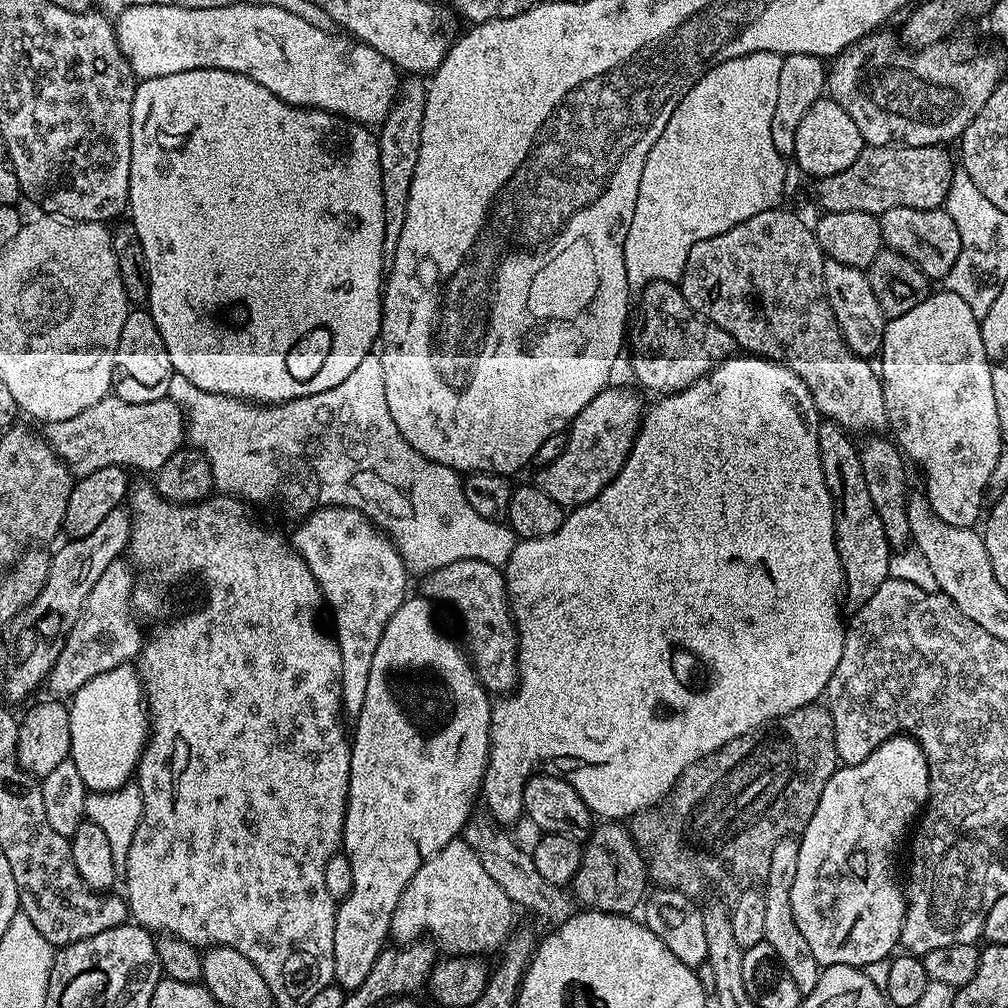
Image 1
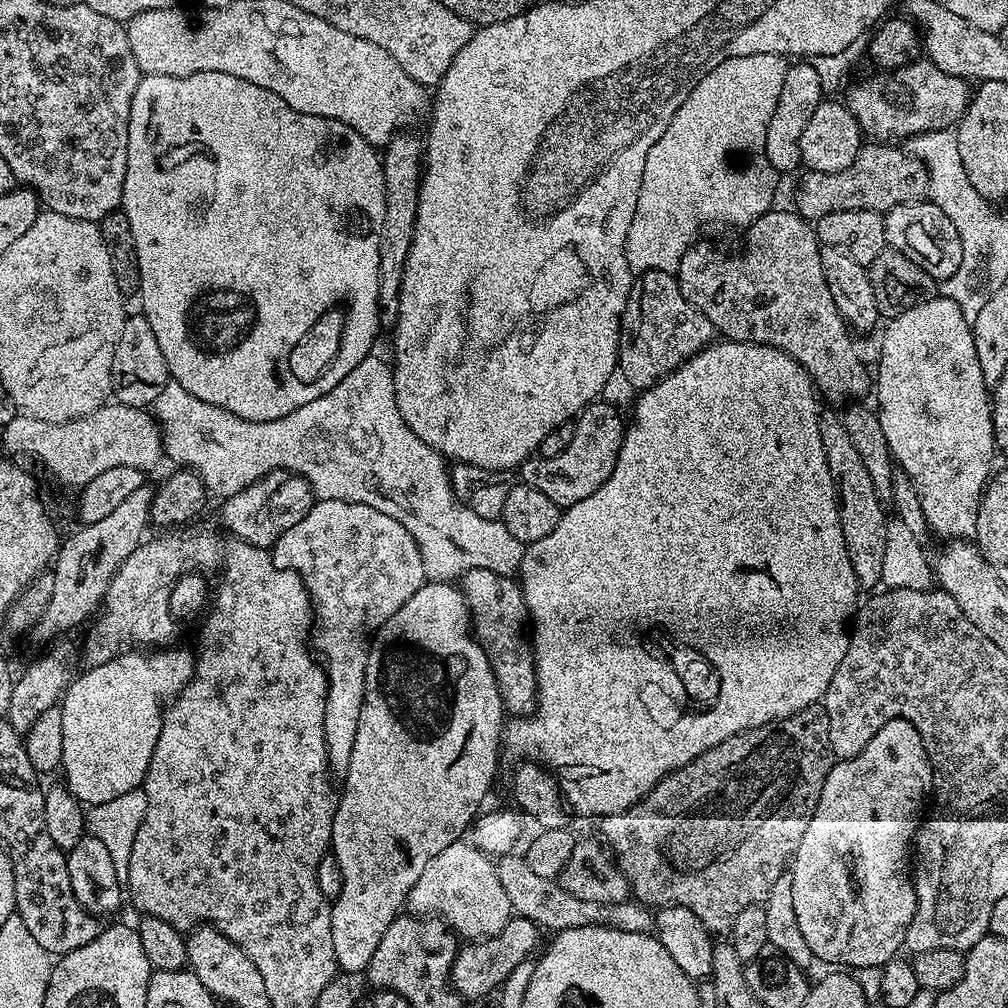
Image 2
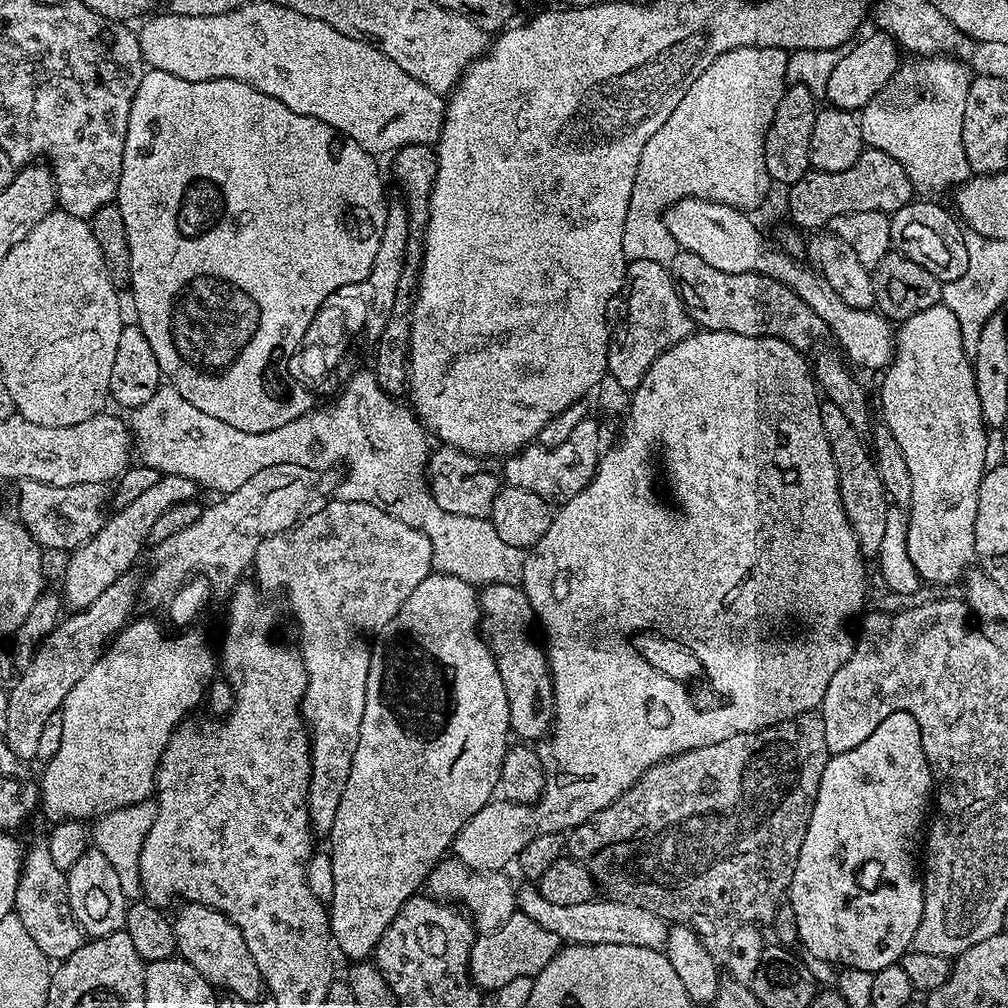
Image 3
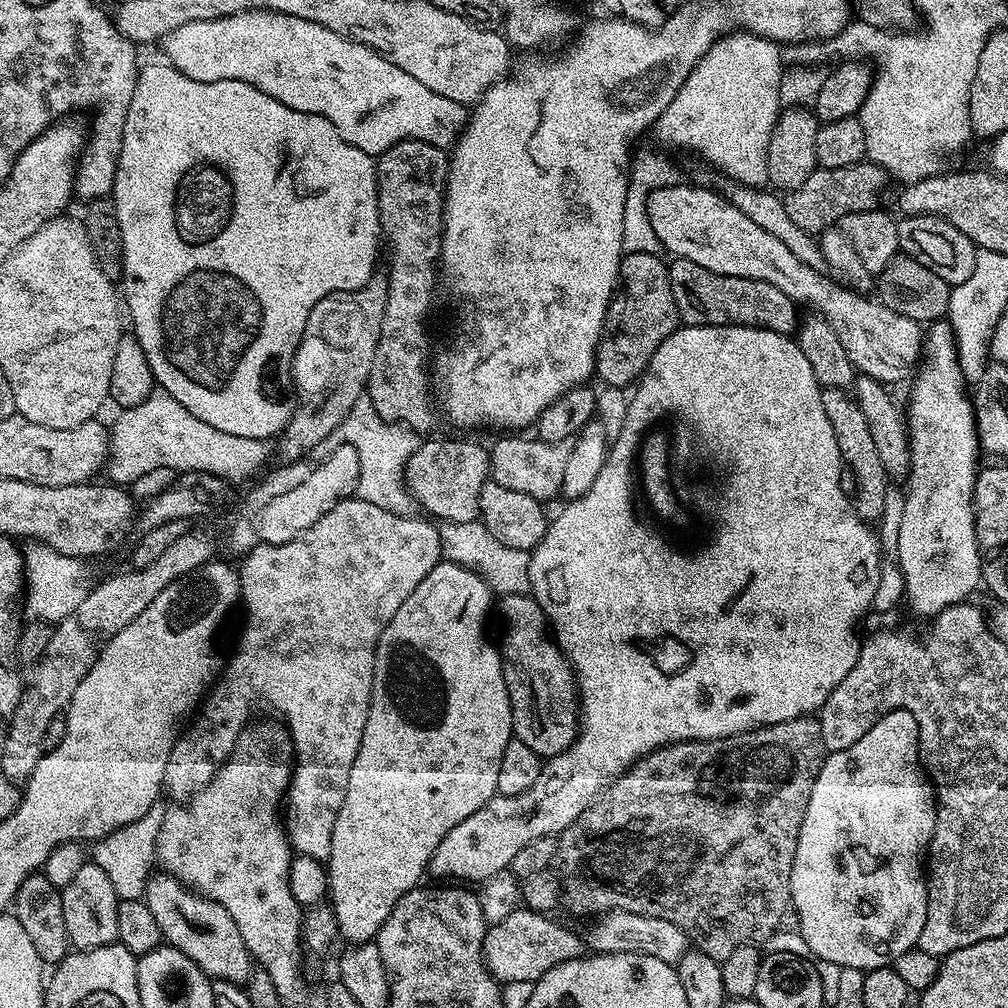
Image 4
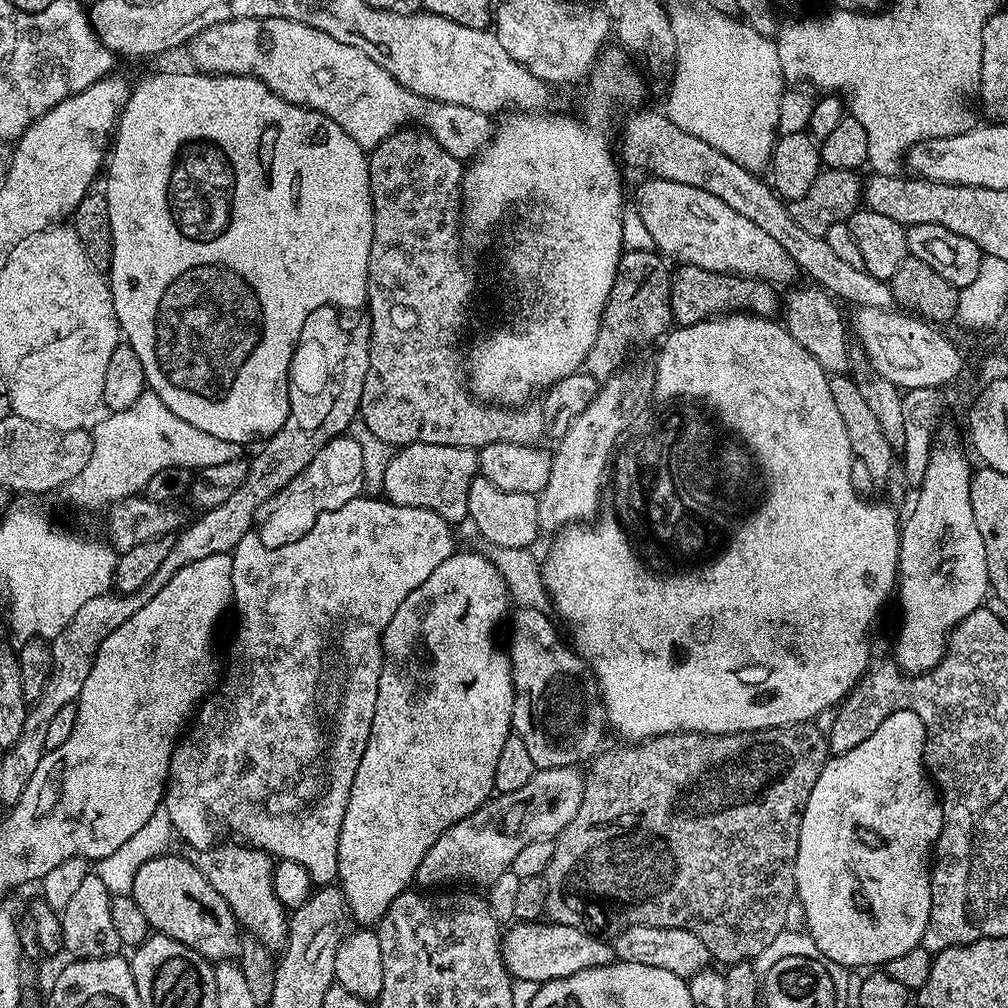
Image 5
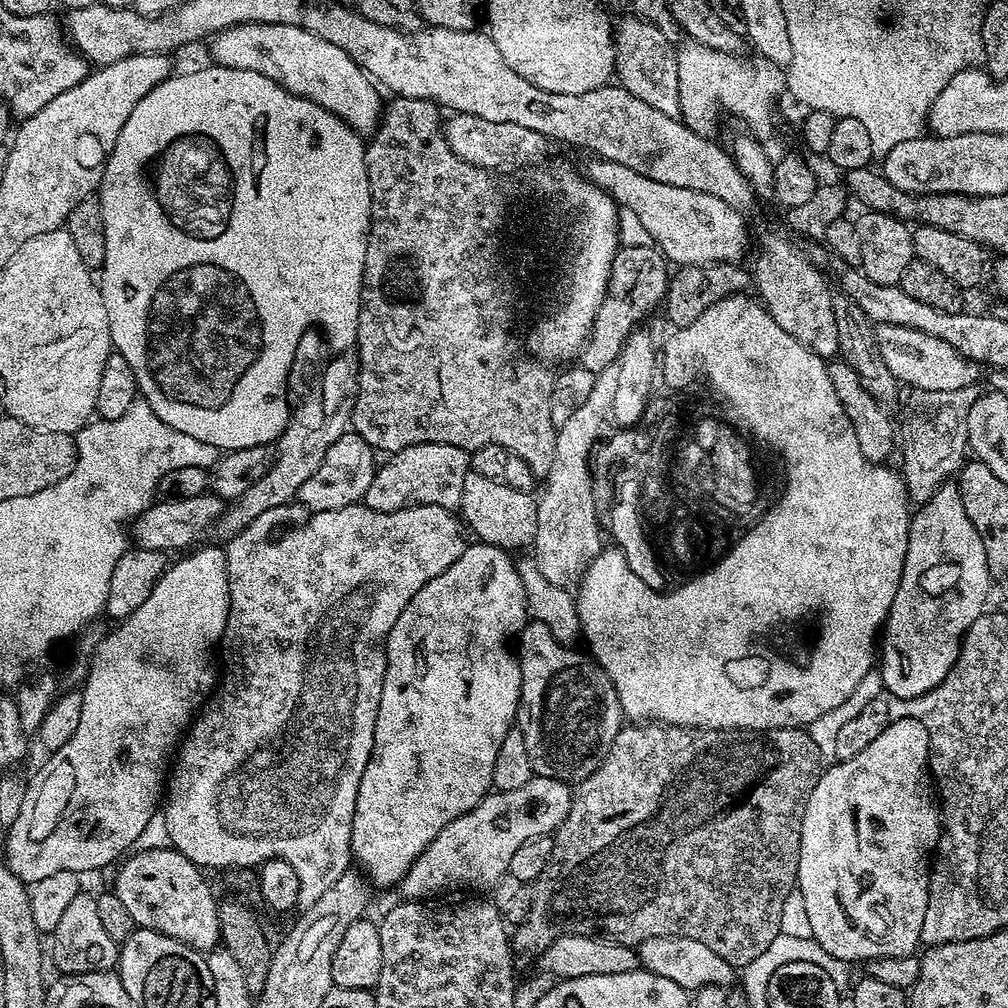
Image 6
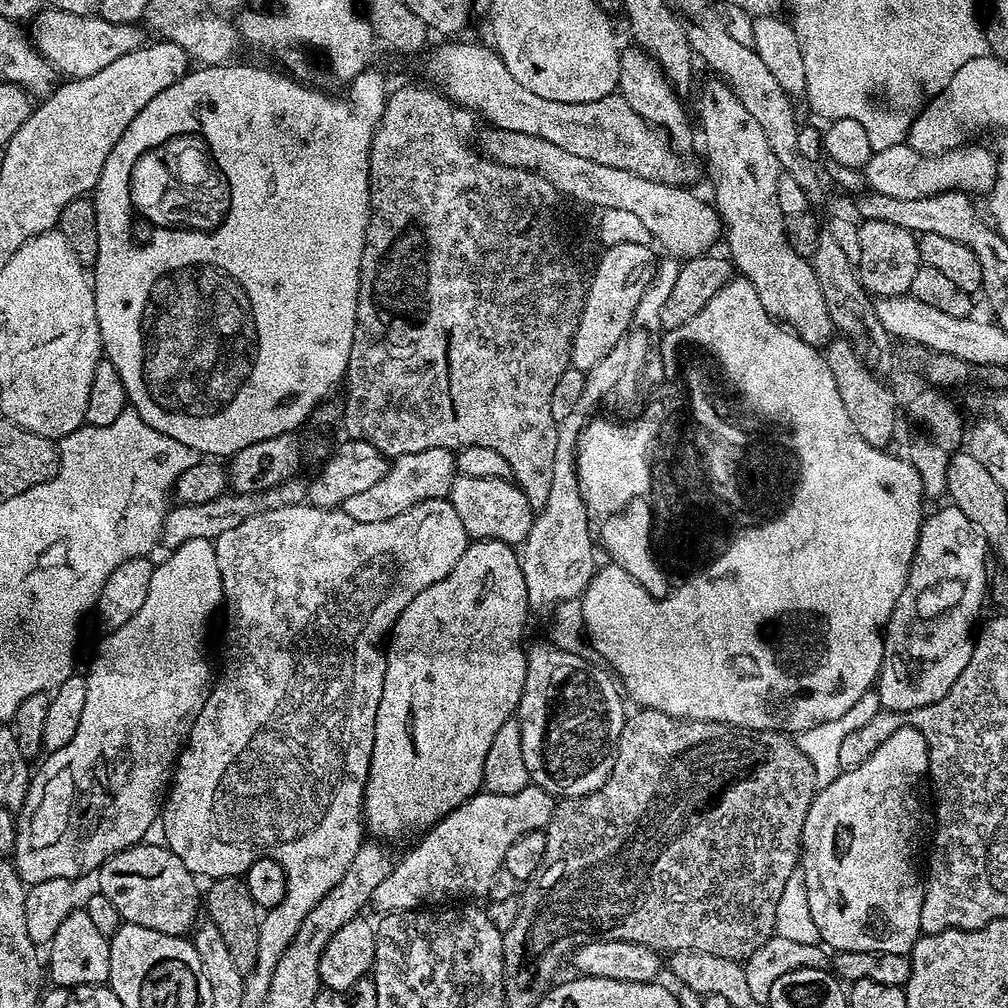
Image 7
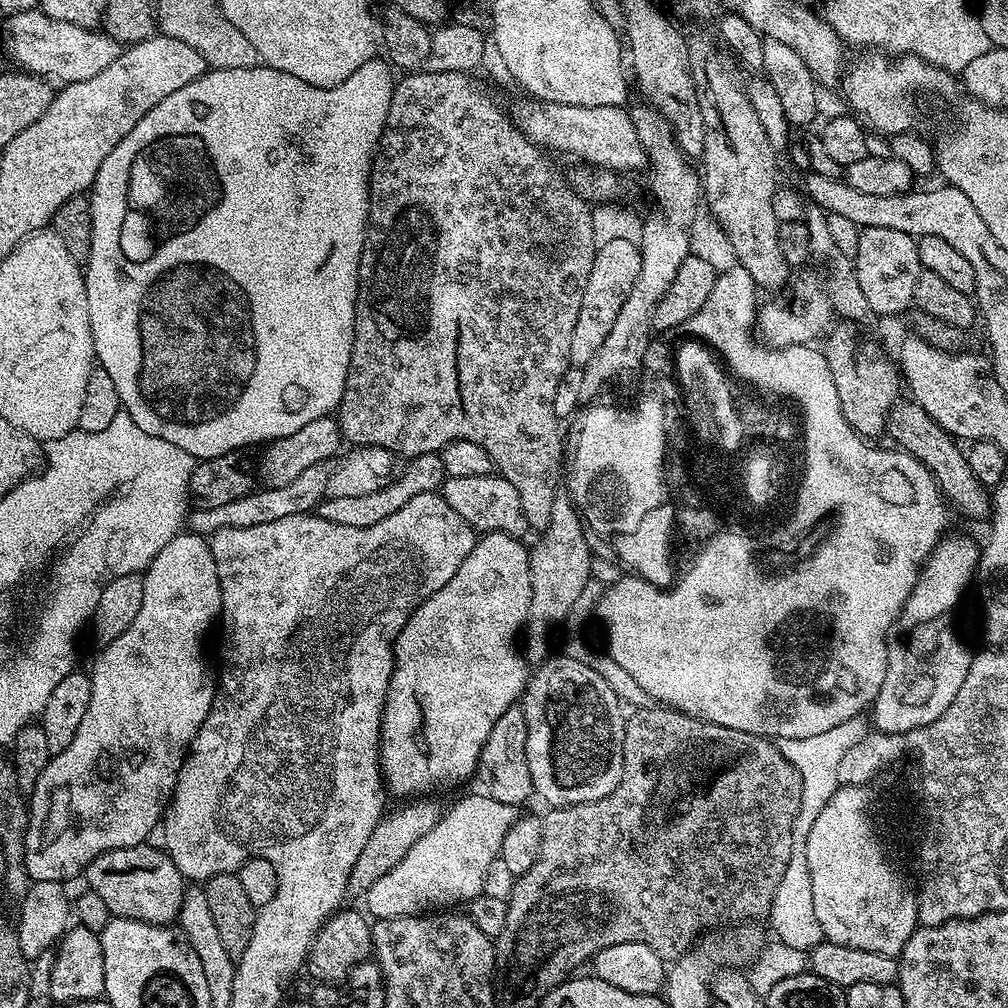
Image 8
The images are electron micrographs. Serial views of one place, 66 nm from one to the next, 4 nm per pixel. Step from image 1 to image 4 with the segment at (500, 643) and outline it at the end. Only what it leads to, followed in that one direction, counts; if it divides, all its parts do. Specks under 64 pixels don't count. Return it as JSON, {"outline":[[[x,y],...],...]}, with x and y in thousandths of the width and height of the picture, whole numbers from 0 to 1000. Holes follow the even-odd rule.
{"outline":[[[527,589],[496,591],[494,607],[500,614],[498,654],[502,685],[508,701],[511,733],[522,736],[537,752],[547,752],[562,745],[573,729],[573,680],[563,652],[542,626],[538,601]]]}

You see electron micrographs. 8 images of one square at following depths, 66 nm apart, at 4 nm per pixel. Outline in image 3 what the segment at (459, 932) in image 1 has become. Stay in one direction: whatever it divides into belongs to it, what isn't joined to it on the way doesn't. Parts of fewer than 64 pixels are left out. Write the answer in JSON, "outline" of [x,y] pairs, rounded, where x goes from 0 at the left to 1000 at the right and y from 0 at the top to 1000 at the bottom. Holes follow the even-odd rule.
{"outline":[[[441,851],[429,860],[423,881],[432,892],[455,895],[477,926],[490,925],[494,919],[498,919],[498,915],[502,915],[502,911],[506,911],[514,904],[513,882],[508,881],[507,875],[500,868],[499,864],[472,864],[464,861],[453,851]]]}

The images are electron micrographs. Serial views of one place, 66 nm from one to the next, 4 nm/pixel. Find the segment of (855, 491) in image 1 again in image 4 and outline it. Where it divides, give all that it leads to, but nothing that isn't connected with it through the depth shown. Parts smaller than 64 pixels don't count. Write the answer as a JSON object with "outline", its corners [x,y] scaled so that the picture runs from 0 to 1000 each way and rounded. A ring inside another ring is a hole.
{"outline":[[[814,385],[815,403],[819,406],[819,413],[827,423],[827,435],[831,435],[831,446],[838,465],[845,467],[849,475],[849,492],[847,488],[847,503],[849,509],[858,518],[872,517],[876,510],[879,486],[883,481],[879,466],[876,465],[874,455],[871,454],[870,443],[867,442],[866,432],[859,421],[859,414],[849,401],[848,396],[835,385]]]}

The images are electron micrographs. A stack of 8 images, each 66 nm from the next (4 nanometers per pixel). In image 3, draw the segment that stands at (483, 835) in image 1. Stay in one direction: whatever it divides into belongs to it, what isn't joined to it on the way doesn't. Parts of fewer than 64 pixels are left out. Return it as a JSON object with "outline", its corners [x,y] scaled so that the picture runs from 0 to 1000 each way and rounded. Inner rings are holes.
{"outline":[[[520,879],[512,886],[514,904],[522,911],[530,911],[534,919],[554,927],[557,935],[563,937],[617,937],[619,938],[641,938],[658,941],[663,934],[664,918],[653,907],[637,903],[637,899],[625,899],[602,891],[588,891],[581,895],[569,895],[569,899],[558,899],[538,891],[535,880]]]}

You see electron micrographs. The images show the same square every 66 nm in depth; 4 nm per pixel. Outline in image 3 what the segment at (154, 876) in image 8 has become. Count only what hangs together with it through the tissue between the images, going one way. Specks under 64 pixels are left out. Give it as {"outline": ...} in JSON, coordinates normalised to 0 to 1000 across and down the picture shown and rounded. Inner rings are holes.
{"outline":[[[188,896],[180,901],[183,902],[171,913],[178,951],[188,954],[188,958],[192,958],[192,962],[196,962],[196,966],[200,966],[200,970],[219,985],[251,994],[259,991],[264,984],[262,971],[256,962],[256,954],[248,950],[240,923],[236,923],[226,909],[211,901]]]}

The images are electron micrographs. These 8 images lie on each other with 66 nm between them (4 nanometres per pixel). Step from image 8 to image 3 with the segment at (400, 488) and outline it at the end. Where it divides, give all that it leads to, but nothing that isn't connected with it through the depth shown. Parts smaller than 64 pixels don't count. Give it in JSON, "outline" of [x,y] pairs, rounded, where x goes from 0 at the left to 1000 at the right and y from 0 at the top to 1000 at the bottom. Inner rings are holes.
{"outline":[[[433,442],[425,454],[425,480],[429,483],[429,493],[438,506],[462,514],[483,516],[487,513],[490,494],[494,494],[498,483],[498,468],[487,455],[471,452],[453,444]]]}

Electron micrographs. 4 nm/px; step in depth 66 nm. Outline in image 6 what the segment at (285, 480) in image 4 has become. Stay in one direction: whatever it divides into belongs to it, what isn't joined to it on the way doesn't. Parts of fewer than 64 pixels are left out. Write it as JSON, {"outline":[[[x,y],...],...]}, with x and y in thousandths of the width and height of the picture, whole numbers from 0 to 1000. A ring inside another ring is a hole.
{"outline":[[[344,428],[323,446],[323,454],[319,454],[319,462],[294,487],[294,496],[306,503],[307,509],[335,506],[348,500],[358,499],[367,486],[367,478],[371,478],[371,470],[375,463],[374,449],[363,438],[351,428]]]}

